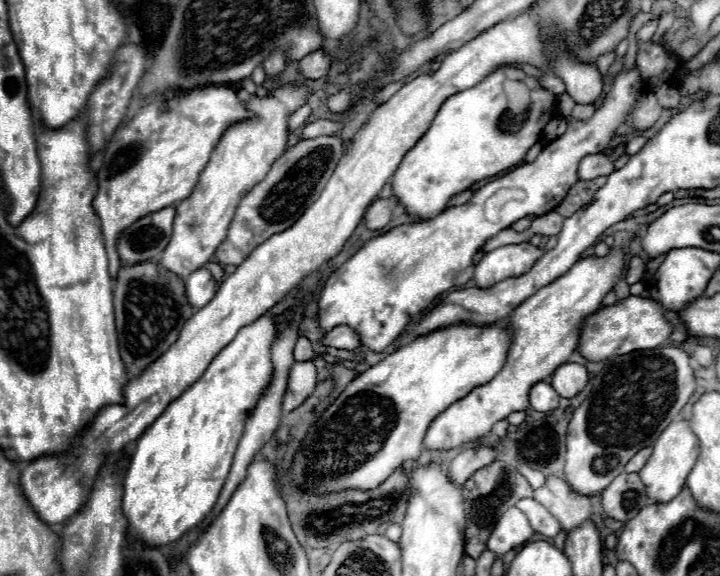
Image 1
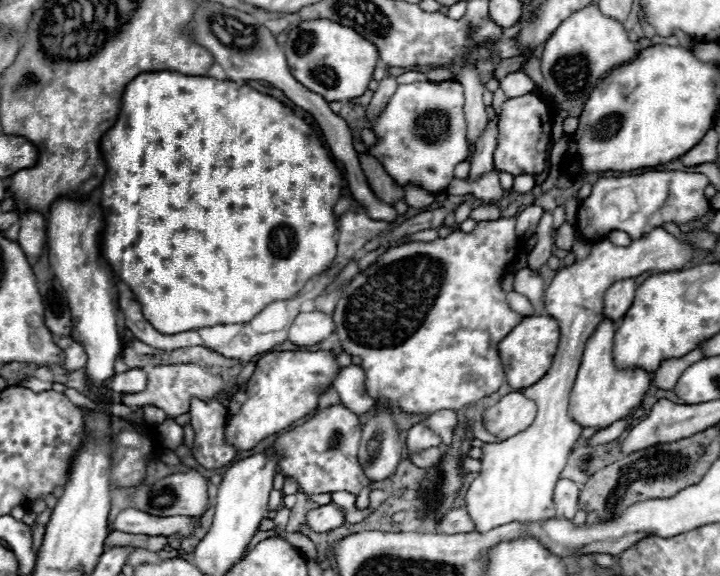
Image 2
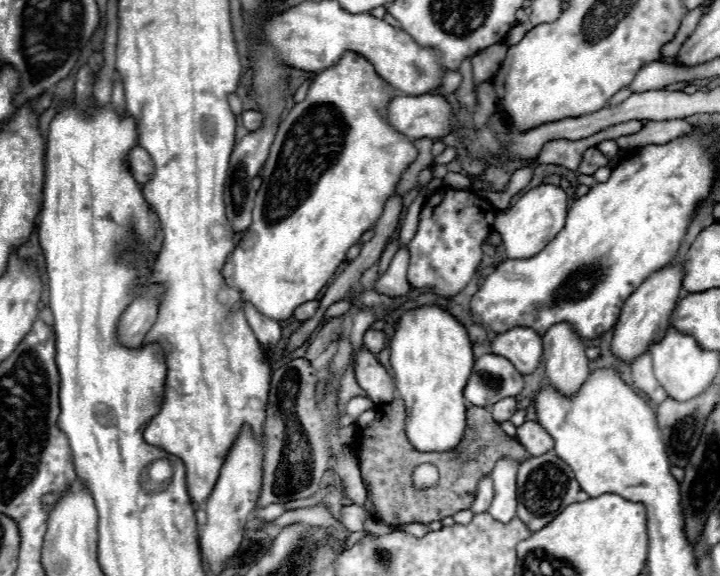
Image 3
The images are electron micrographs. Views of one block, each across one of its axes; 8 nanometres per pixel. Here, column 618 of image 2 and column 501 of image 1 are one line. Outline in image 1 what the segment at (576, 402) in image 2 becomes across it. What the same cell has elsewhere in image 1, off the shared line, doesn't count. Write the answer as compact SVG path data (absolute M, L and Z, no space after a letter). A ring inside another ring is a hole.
M612 246L606 256L580 258L566 274L540 288L534 296L526 298L508 318L514 330L514 340L502 370L484 386L474 388L470 394L440 412L426 430L424 446L430 450L450 450L466 442L476 442L486 436L498 420L508 414L526 410L528 392L534 382L548 378L558 366L566 364L578 346L584 320L602 308L602 300L614 290L624 270L624 248Z

